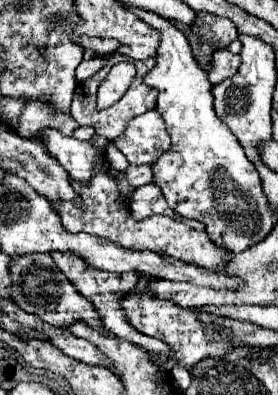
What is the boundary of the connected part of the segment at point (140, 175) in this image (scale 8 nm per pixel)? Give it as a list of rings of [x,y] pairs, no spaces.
[[[129,165],[125,171],[125,177],[129,185],[141,187],[153,181],[153,171],[151,171],[151,165]]]

